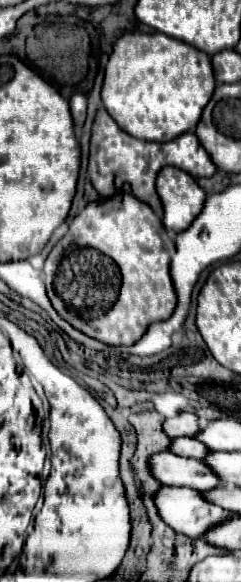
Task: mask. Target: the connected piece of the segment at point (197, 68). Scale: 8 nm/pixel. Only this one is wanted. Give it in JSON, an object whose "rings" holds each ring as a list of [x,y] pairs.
{"rings":[[[160,32],[125,33],[113,47],[113,55],[109,57],[101,99],[109,115],[127,131],[145,141],[171,141],[187,131],[195,129],[199,123],[199,115],[203,107],[209,103],[215,91],[215,77],[211,67],[211,57],[179,39]]]}

